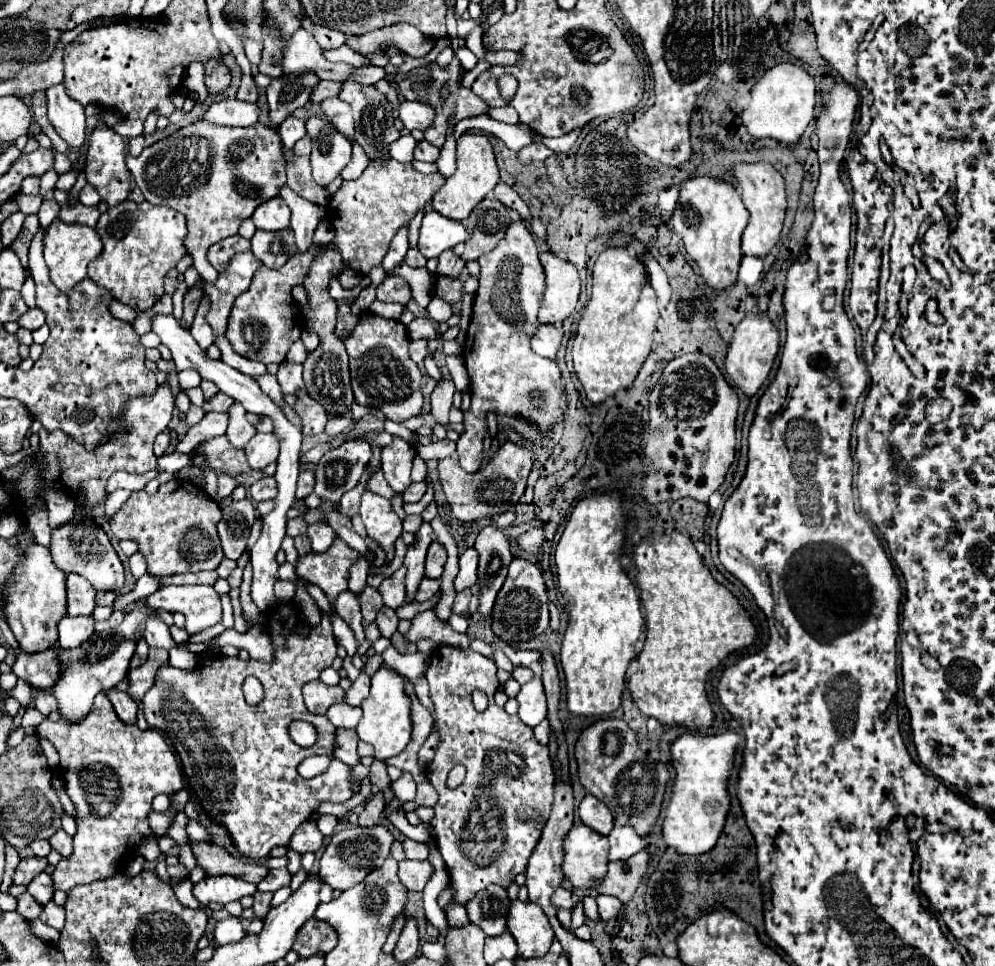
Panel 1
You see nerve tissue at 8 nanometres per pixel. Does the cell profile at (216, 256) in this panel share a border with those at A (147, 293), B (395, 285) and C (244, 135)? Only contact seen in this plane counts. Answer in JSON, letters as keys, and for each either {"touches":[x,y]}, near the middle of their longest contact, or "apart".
{"A":"apart","B":"apart","C":{"touches":[210,246]}}

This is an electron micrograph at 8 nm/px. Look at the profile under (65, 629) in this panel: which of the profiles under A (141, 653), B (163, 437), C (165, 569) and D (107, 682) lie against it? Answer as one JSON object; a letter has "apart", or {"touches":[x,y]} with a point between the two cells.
{"A":"apart","B":"apart","C":"apart","D":{"touches":[79,645]}}

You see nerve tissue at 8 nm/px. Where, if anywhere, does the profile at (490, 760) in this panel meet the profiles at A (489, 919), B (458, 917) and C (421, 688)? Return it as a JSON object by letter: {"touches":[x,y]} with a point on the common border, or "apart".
{"A":{"touches":[483,889]},"B":{"touches":[455,904]},"C":{"touches":[430,694]}}

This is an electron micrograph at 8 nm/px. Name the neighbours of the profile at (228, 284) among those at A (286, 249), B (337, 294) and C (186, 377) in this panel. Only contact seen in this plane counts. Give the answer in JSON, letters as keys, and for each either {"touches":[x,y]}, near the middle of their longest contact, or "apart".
{"A":{"touches":[255,257]},"B":"apart","C":"apart"}

